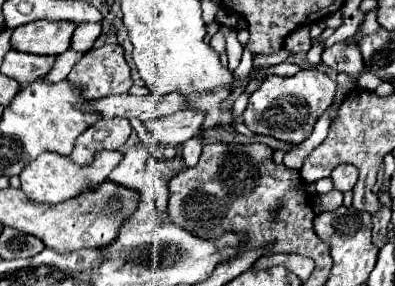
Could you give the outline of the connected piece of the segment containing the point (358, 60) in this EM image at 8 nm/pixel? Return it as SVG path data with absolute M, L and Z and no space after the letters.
M348 39L328 47L326 53L322 53L322 63L336 69L338 73L346 73L346 75L360 73L364 67L358 43L348 43Z

